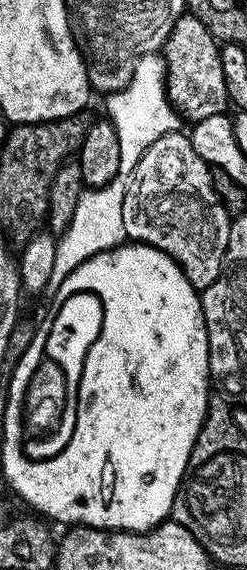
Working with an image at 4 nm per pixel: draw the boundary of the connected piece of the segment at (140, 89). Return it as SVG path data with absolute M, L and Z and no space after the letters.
M157 54L146 55L134 66L134 76L129 87L109 92L105 96L106 111L116 133L120 137L121 173L108 185L83 190L80 201L76 201L76 213L72 213L72 221L68 229L56 242L56 262L52 268L52 277L48 277L46 291L53 293L60 289L64 277L72 273L84 261L96 257L105 251L113 251L121 247L126 239L126 230L122 220L122 206L126 192L127 177L136 169L136 161L152 145L152 141L160 141L170 131L179 130L180 116L171 106L166 96L166 61Z

